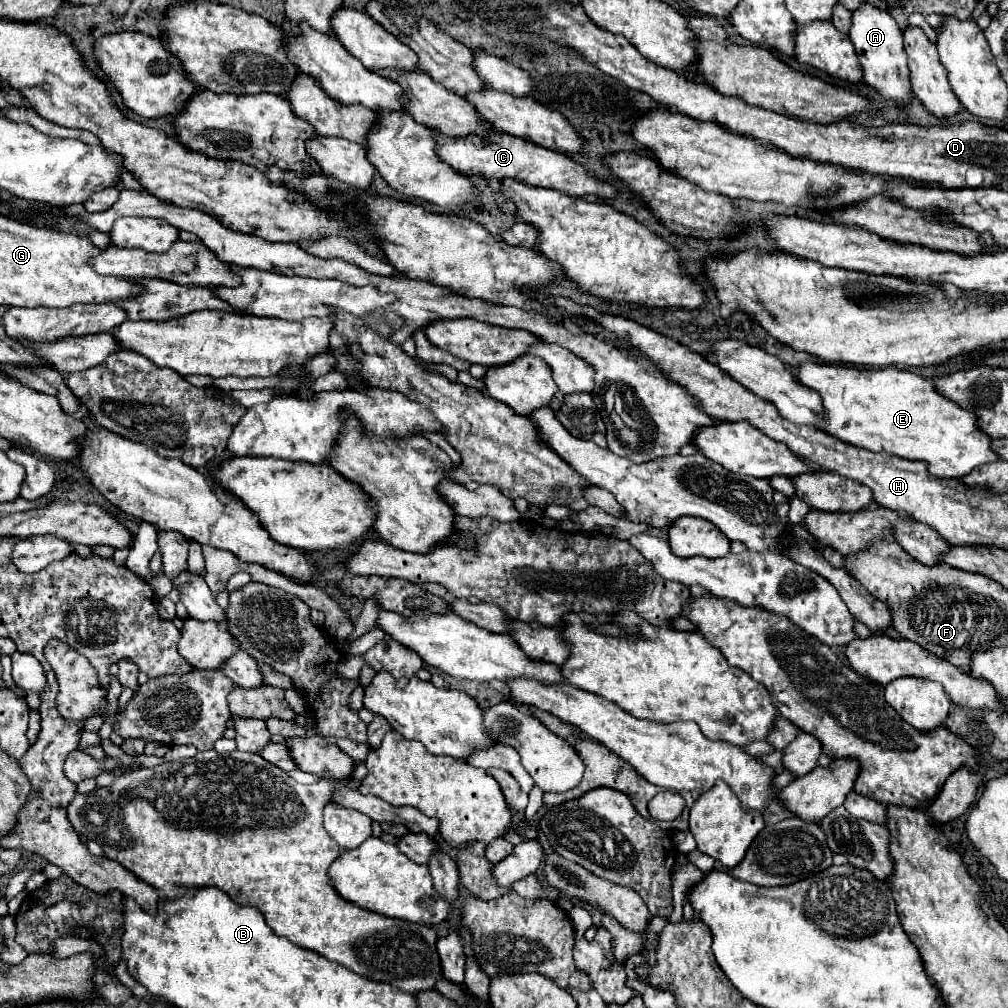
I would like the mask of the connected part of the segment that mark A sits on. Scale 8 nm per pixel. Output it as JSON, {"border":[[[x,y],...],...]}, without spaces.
{"border":[[[863,4],[857,12],[853,12],[853,26],[849,38],[863,66],[865,84],[875,88],[885,100],[893,100],[895,104],[905,106],[911,98],[911,80],[903,46],[903,32],[897,22],[893,22],[893,18],[889,18],[889,14],[885,14],[883,10],[875,10],[875,6]]]}

